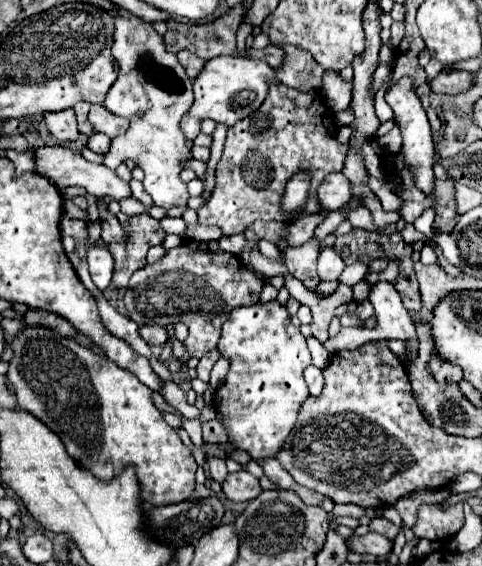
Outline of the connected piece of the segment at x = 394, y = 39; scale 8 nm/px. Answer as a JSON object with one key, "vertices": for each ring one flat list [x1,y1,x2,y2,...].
{"vertices":[[393,22,393,26,391,26,391,40,389,40,389,46,391,46,393,50,401,44,403,34,405,34,405,26,403,26,403,22]]}

